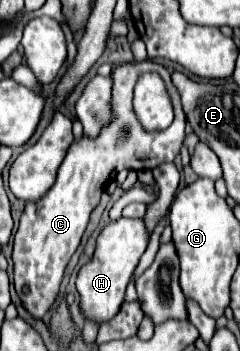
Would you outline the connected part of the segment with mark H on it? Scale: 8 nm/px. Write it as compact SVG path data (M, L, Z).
M120 218L104 226L96 240L96 250L92 260L80 268L76 278L76 288L80 294L80 308L84 318L90 318L98 324L114 318L124 302L126 286L132 280L132 274L148 246L150 232L144 224L144 218Z

